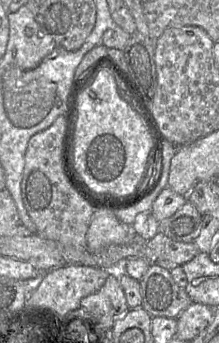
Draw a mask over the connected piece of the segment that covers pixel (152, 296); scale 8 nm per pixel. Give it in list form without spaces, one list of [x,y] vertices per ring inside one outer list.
[[[150,264],[139,281],[142,308],[153,317],[177,317],[192,304],[185,289],[179,287],[169,269]]]

